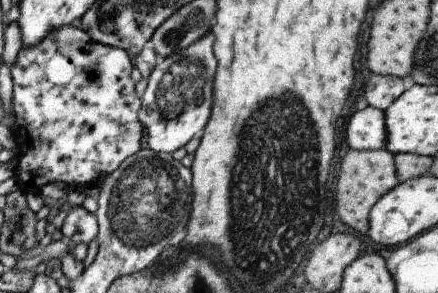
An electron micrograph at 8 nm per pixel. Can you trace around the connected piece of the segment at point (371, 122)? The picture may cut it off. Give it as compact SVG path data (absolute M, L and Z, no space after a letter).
M370 106L356 110L346 121L344 135L350 150L374 151L384 148L386 132L383 111Z

